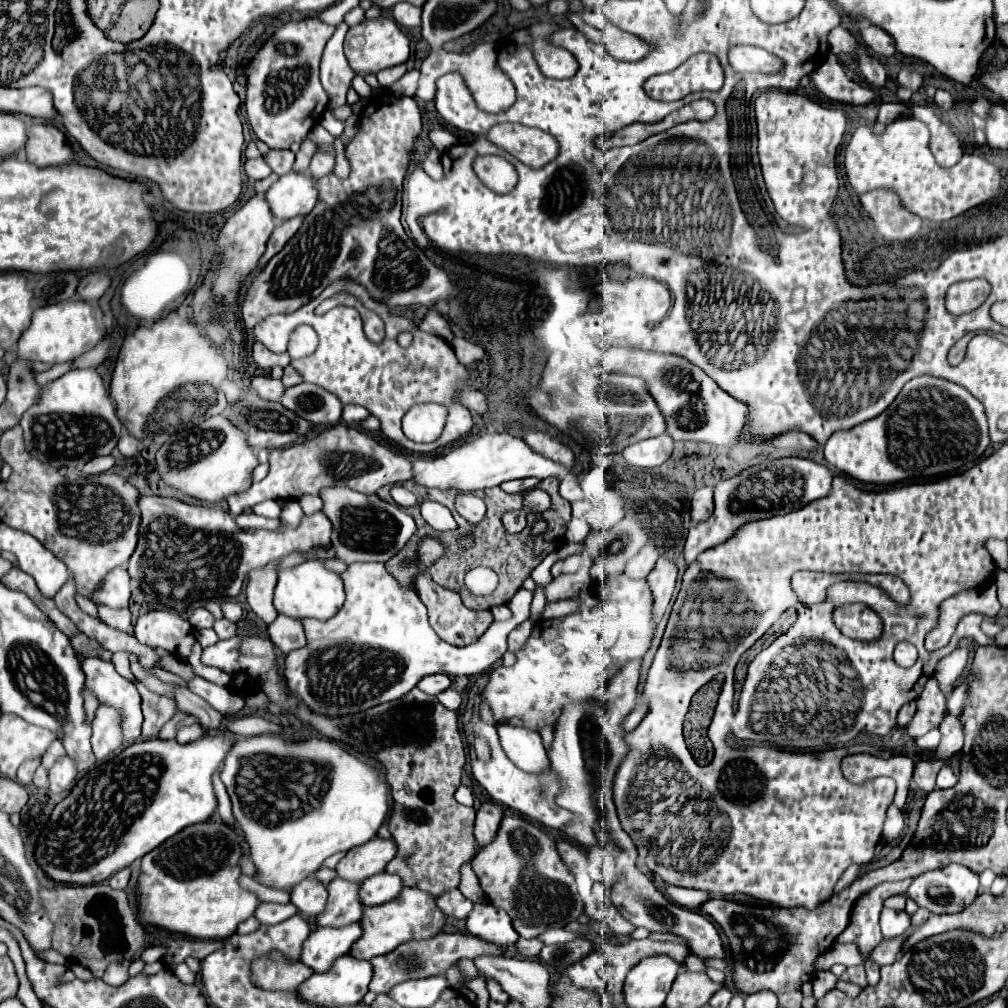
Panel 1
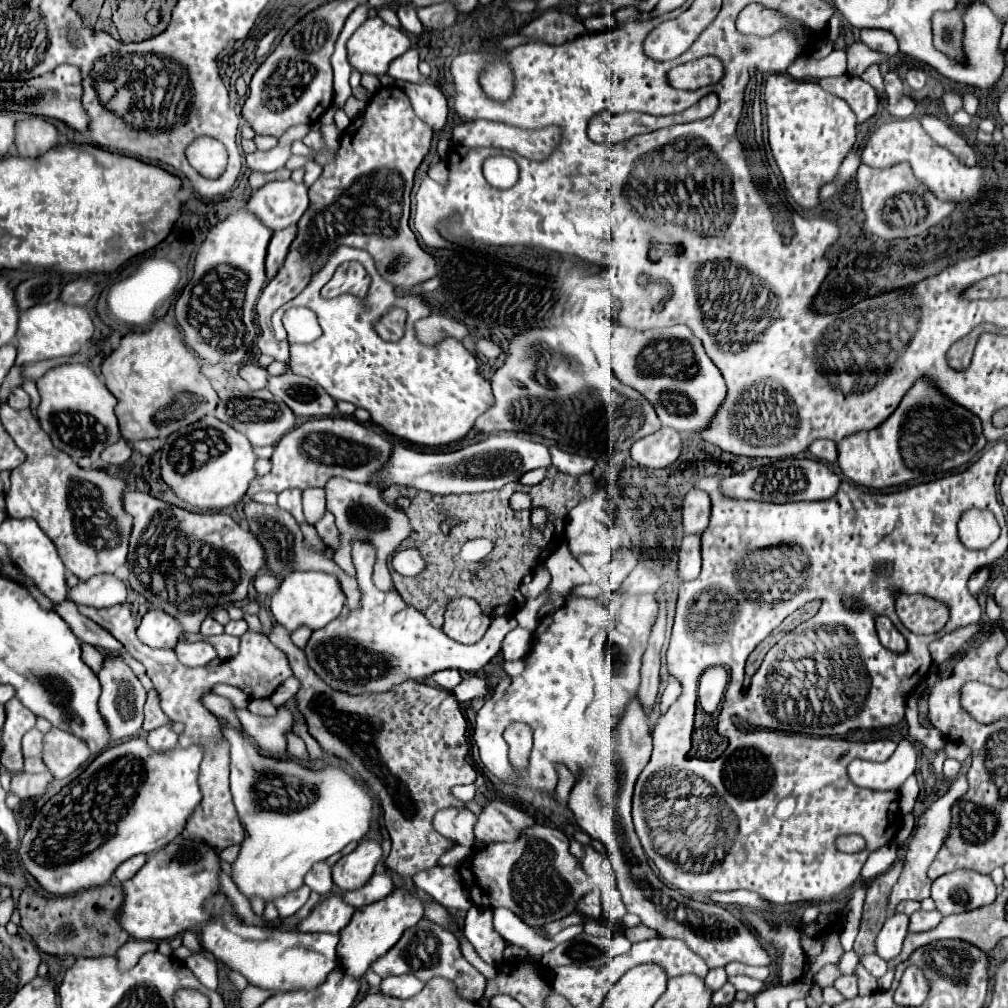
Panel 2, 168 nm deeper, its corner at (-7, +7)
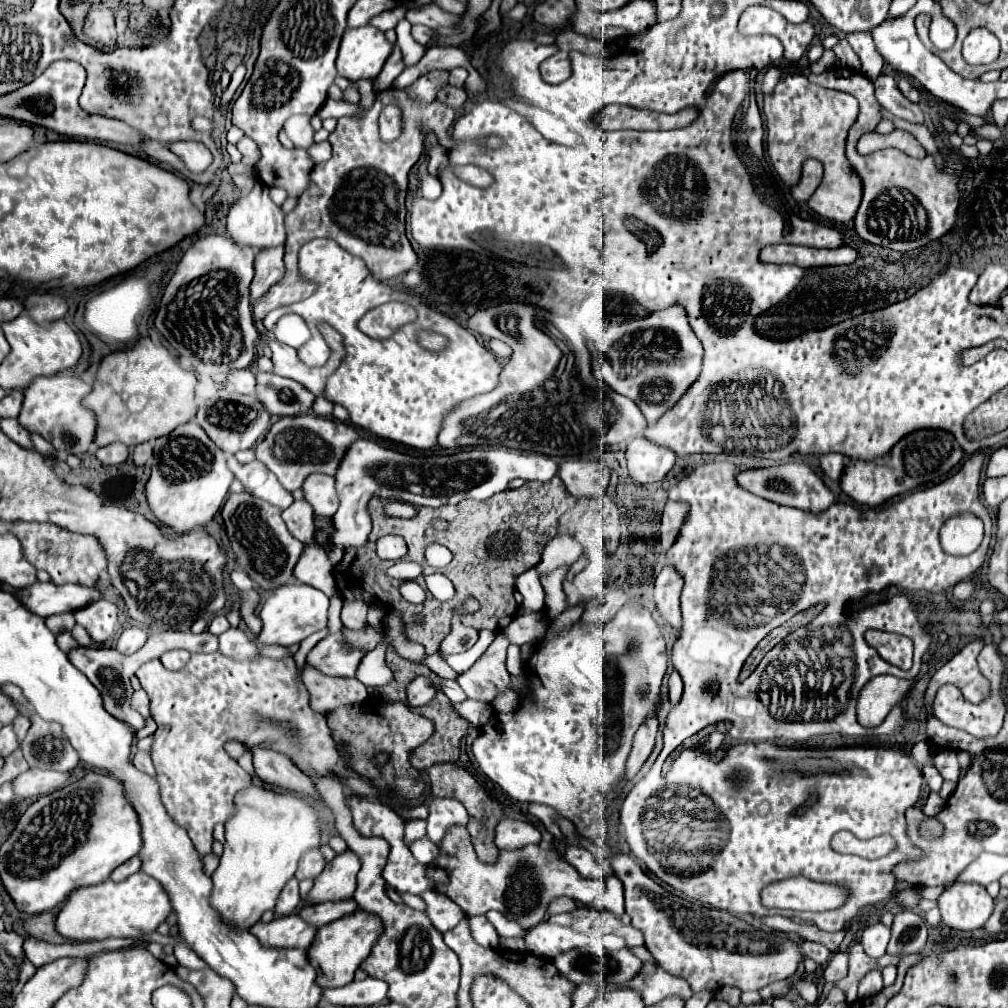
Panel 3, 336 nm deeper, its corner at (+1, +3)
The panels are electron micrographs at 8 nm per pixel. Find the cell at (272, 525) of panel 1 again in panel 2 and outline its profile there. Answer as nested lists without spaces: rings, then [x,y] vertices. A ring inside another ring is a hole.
[[[248,501],[244,505],[244,515],[246,515],[246,521],[250,525],[250,531],[260,539],[260,543],[264,545],[266,553],[268,553],[268,569],[274,571],[278,577],[286,577],[288,573],[292,571],[298,571],[298,569],[304,569],[304,571],[312,571],[312,569],[320,569],[320,571],[326,571],[334,577],[338,577],[338,581],[342,581],[342,589],[346,593],[346,603],[348,607],[356,607],[358,605],[358,599],[360,599],[360,591],[358,591],[358,583],[354,577],[346,575],[332,559],[328,559],[326,555],[322,553],[314,553],[312,549],[308,549],[302,541],[302,533],[300,533],[300,527],[296,523],[296,519],[280,509],[278,505],[262,505],[262,503],[256,503],[256,501]]]

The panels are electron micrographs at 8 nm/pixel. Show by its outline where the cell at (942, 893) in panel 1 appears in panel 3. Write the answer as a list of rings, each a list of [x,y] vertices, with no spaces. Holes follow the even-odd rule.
[[[952,883],[938,899],[942,921],[950,929],[976,931],[982,929],[992,915],[994,899],[982,885]]]

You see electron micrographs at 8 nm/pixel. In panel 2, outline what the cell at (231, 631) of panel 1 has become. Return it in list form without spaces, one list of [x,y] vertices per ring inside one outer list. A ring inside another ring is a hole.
[[[238,619],[238,621],[228,621],[228,623],[226,623],[226,633],[228,633],[228,635],[242,637],[242,635],[246,633],[246,629],[248,629],[248,625],[246,625],[246,621],[244,621],[244,619]]]

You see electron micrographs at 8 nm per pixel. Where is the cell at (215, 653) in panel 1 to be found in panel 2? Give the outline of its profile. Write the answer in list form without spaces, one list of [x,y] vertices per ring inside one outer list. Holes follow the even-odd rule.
[[[206,641],[178,643],[174,651],[178,659],[188,667],[204,667],[208,661],[216,659],[216,649],[212,649],[212,645],[208,645]]]

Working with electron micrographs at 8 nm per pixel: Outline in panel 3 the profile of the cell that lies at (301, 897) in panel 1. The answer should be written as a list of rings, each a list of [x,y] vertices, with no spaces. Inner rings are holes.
[[[310,849],[308,853],[304,853],[304,857],[300,859],[300,865],[298,865],[298,869],[296,869],[296,877],[302,881],[302,879],[306,879],[306,877],[318,877],[320,873],[322,873],[322,869],[324,869],[324,865],[326,865],[326,861],[324,861],[324,857],[322,857],[322,853],[318,851],[318,849]]]

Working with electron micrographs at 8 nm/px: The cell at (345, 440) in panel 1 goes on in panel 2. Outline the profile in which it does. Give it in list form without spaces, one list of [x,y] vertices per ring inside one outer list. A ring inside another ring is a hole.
[[[324,417],[306,421],[304,425],[292,429],[276,445],[272,455],[272,471],[252,481],[246,497],[252,497],[260,491],[280,493],[290,487],[296,489],[324,487],[326,481],[332,479],[334,475],[356,483],[372,483],[372,477],[386,469],[392,449],[394,445],[388,439],[380,437],[376,431],[364,427],[362,423],[350,417]],[[334,439],[336,439],[336,463],[334,463]]]

